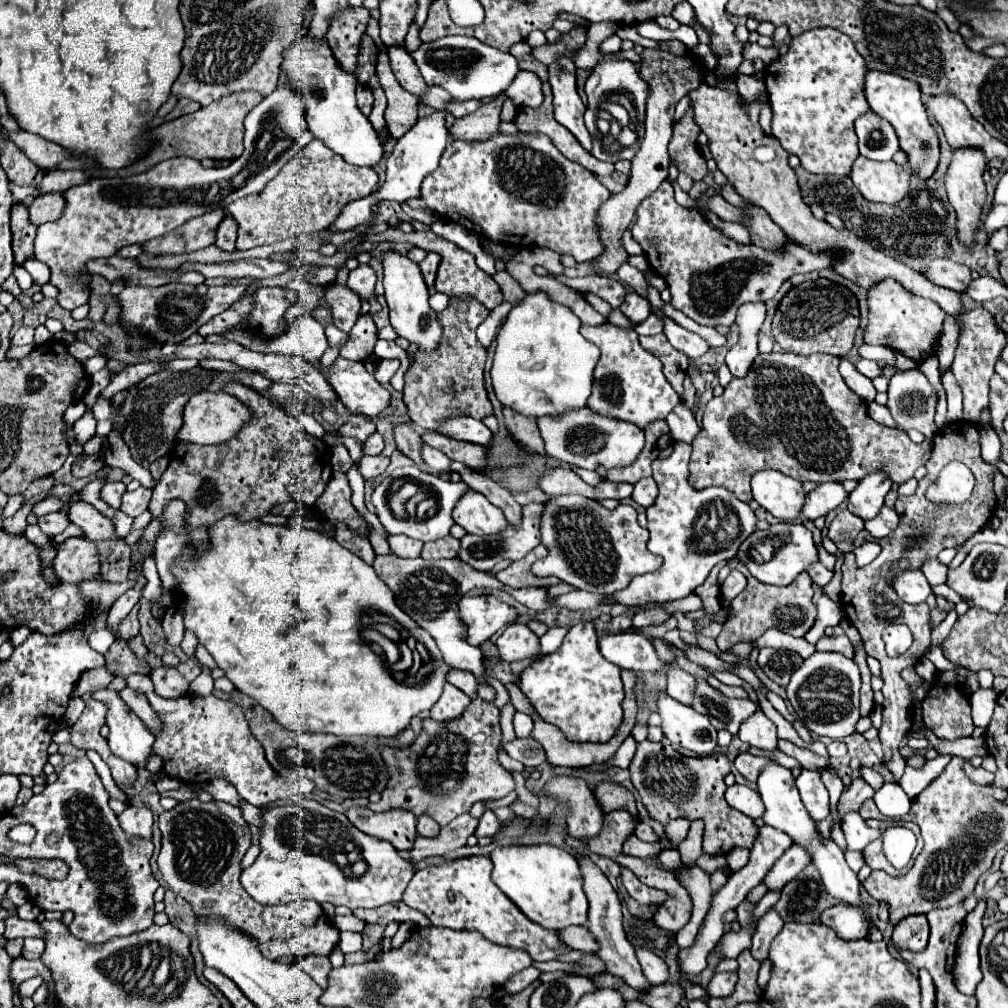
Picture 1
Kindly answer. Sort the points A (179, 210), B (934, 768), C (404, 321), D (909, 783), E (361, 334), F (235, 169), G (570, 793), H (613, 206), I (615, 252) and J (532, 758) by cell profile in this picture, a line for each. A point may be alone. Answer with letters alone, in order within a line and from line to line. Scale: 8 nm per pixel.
A F
B D
C
E
G
H I
J

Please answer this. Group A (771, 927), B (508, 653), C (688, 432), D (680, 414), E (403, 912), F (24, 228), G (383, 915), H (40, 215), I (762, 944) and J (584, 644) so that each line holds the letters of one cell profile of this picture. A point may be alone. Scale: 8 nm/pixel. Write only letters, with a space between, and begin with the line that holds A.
A I
B
C D
E G
F
H
J

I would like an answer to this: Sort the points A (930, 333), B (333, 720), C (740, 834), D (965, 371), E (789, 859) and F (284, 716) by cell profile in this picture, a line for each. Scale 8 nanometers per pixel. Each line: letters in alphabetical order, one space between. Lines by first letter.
A
B F
C
D
E

